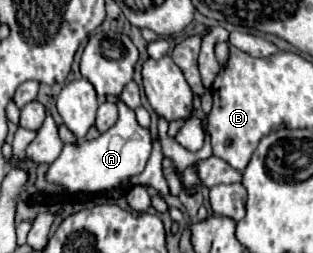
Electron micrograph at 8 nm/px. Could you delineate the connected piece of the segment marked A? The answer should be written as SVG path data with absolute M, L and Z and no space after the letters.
M118 102L118 122L104 134L100 134L94 140L76 140L76 142L66 142L60 156L48 166L46 180L50 184L64 186L70 194L78 192L106 192L116 188L118 184L126 182L128 178L140 174L150 158L150 130L142 128L136 122L134 110L130 110L124 102Z

